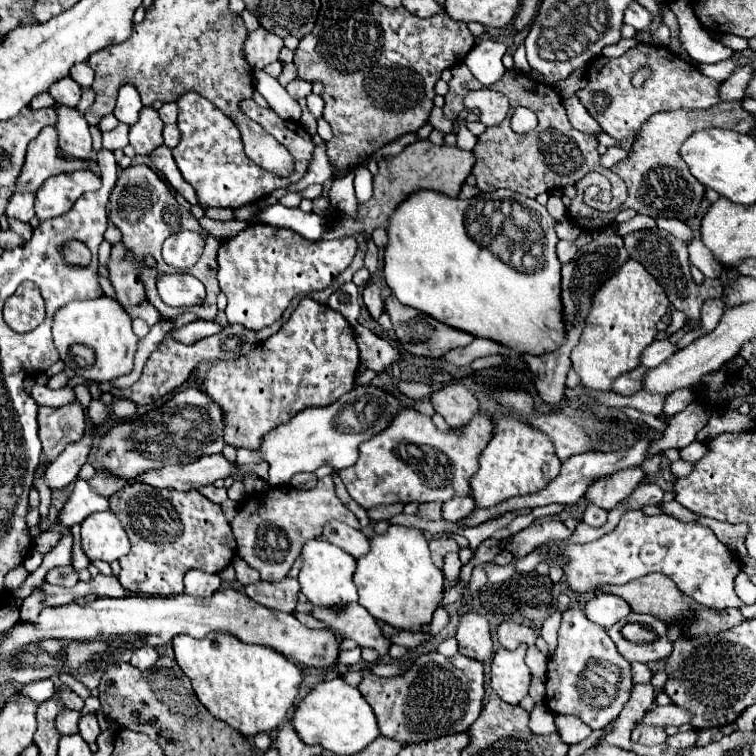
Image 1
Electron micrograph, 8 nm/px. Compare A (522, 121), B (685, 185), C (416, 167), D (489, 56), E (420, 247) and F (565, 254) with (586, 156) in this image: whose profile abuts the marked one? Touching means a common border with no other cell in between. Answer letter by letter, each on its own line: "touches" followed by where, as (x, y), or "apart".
A: touches (530, 130)
B: touches (624, 183)
C: touches (474, 162)
D: touches (499, 79)
E: touches (509, 189)
F: apart

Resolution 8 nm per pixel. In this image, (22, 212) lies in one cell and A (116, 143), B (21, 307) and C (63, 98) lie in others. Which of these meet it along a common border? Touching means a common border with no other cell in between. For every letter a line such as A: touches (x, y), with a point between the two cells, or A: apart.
A: apart
B: apart
C: apart

